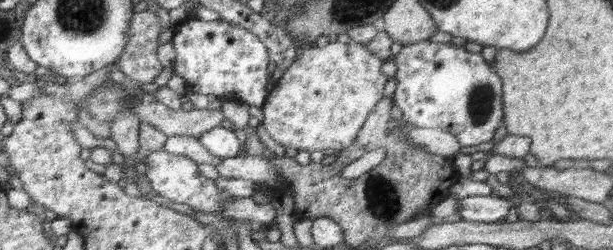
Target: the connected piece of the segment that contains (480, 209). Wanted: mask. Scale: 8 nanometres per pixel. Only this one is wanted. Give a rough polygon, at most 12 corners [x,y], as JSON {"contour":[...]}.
{"contour":[[497,195],[458,199],[462,220],[494,223],[513,204]]}

